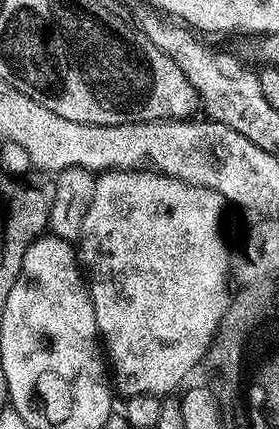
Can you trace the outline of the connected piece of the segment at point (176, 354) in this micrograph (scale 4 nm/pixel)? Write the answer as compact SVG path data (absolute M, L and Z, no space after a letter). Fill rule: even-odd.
M108 170L96 175L93 202L89 202L89 214L85 214L83 229L79 231L77 256L85 269L85 279L89 285L95 325L99 328L102 347L113 373L113 388L120 397L149 394L150 396L166 397L176 391L175 387L198 366L207 351L212 351L212 340L227 306L232 300L232 289L227 289L227 279L231 280L232 253L227 253L227 244L223 241L223 208L225 201L221 194L208 188L193 186L189 182L169 176L164 172L148 170Z

